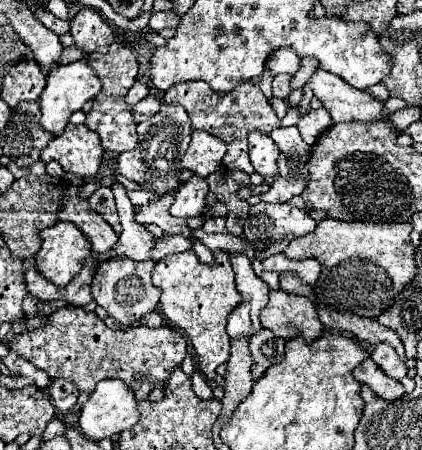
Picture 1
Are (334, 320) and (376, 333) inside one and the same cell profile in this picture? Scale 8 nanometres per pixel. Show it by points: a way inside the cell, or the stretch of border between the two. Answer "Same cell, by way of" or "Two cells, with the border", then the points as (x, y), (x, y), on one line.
Same cell, by way of (356, 329)

